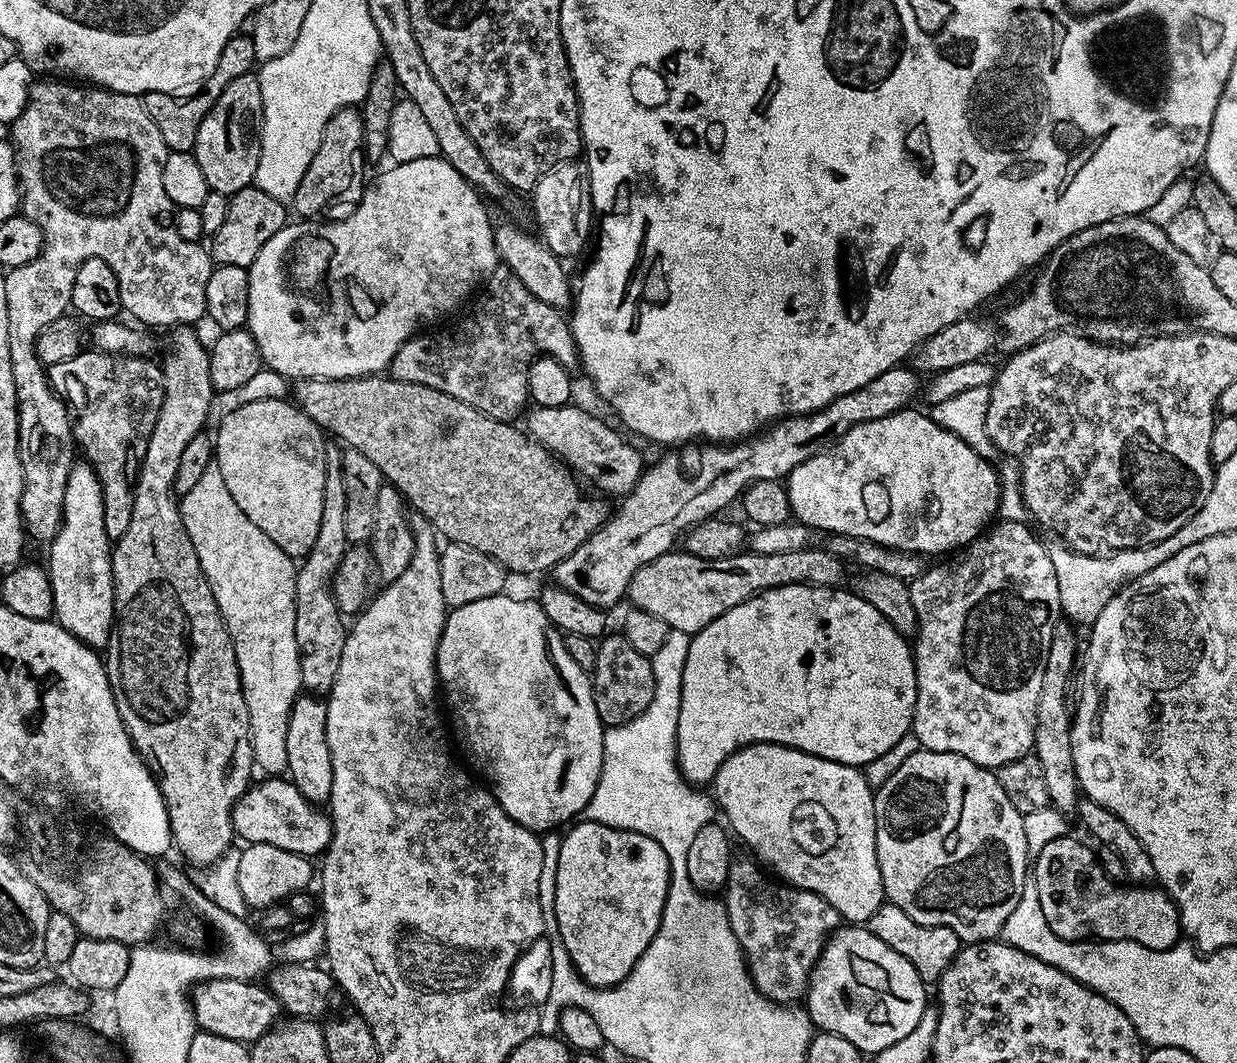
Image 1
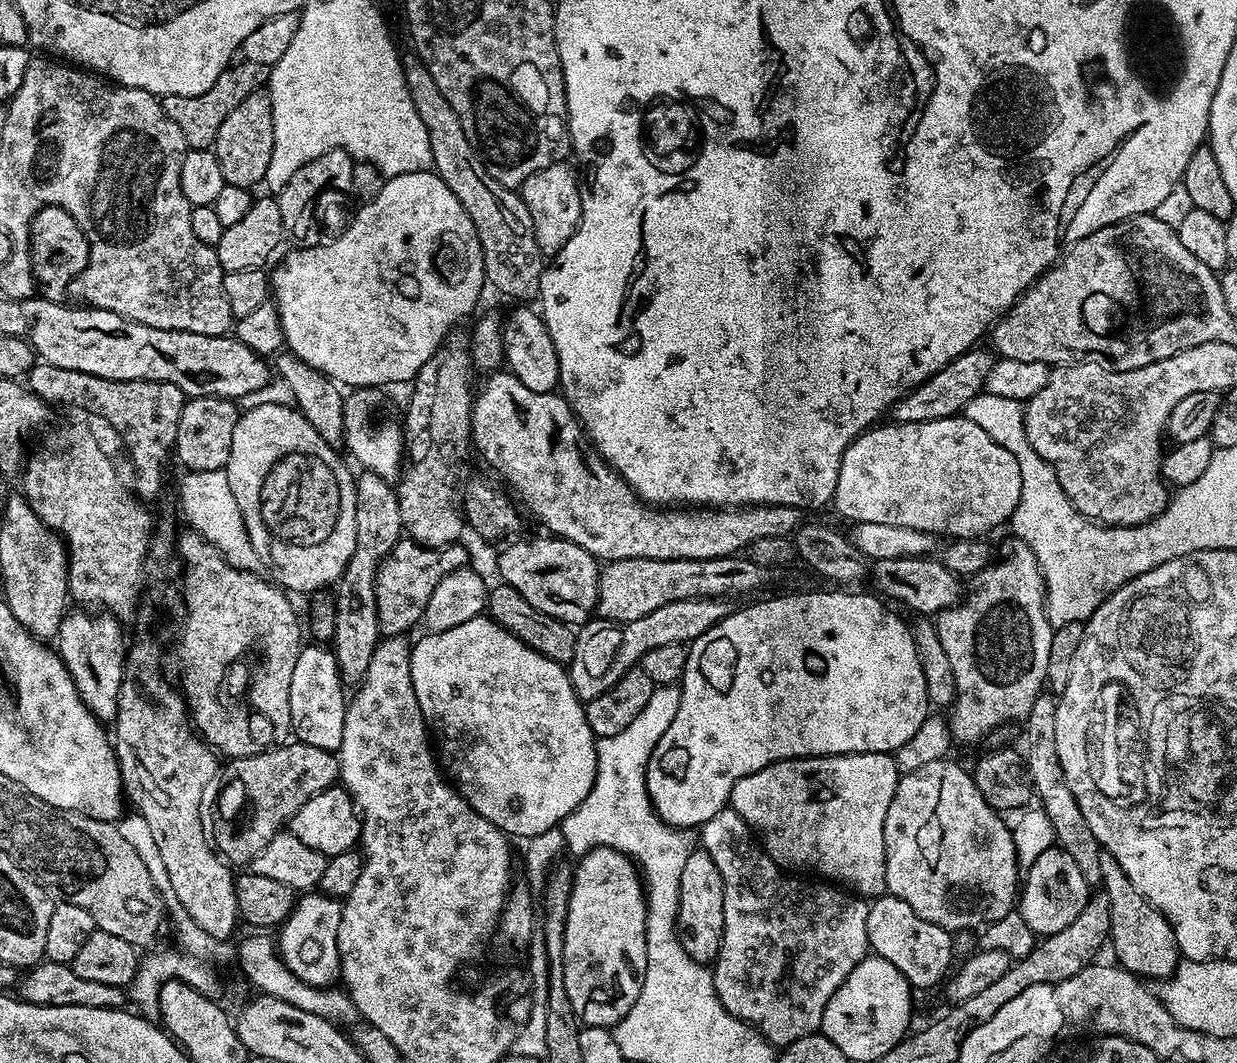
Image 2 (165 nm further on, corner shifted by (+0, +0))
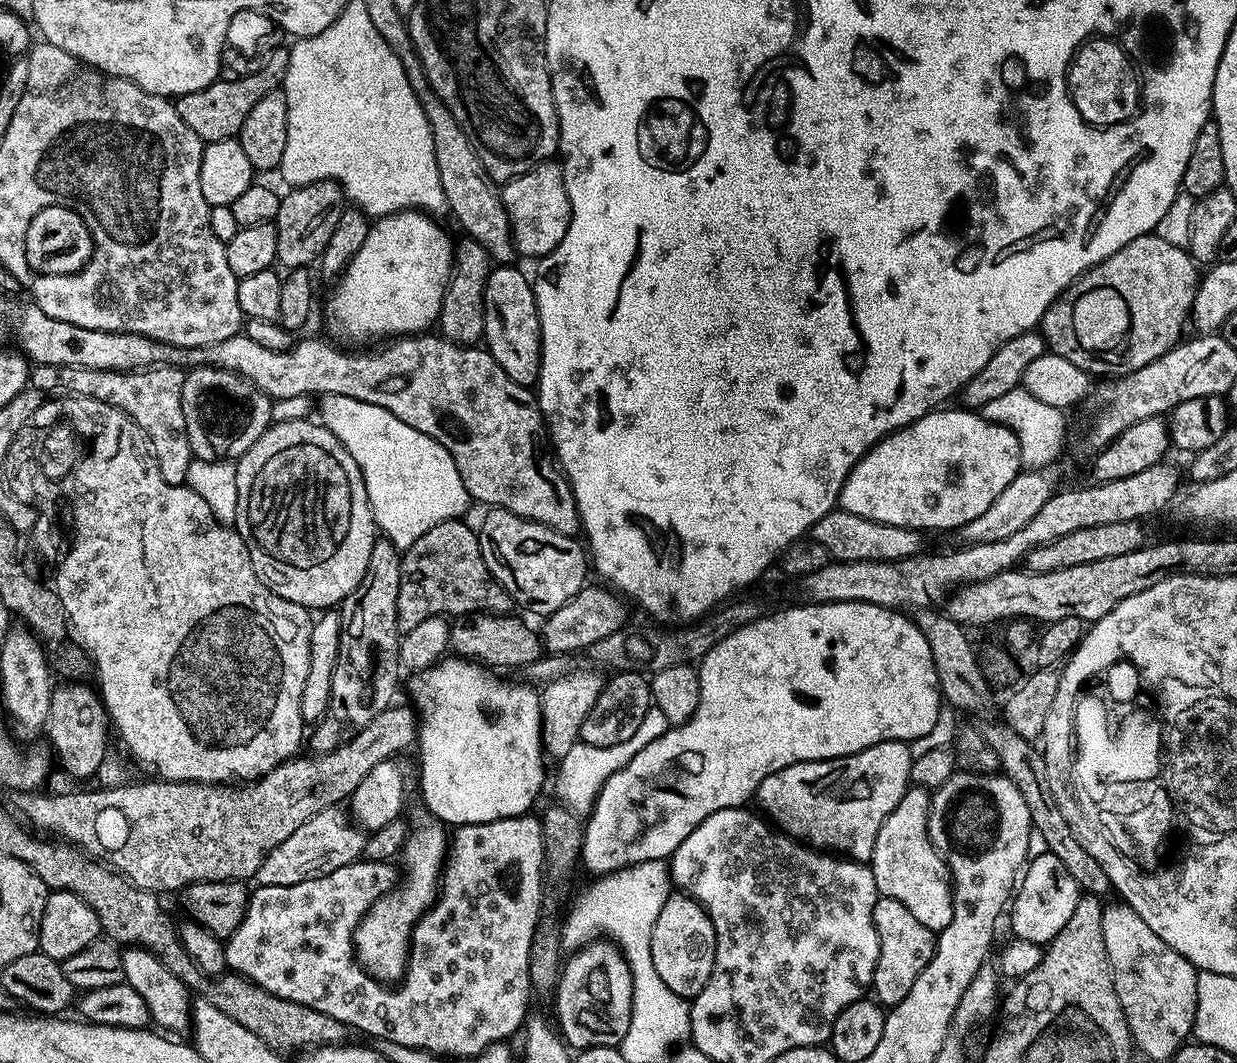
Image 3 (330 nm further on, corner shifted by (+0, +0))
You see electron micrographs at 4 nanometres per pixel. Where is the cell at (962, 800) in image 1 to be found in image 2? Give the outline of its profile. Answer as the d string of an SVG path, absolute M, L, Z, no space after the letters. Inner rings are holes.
M945 758L938 762L929 762L926 766L918 766L918 770L905 772L900 777L898 786L894 790L894 798L890 802L890 810L886 810L886 822L884 823L885 836L885 882L887 891L893 896L902 898L902 902L912 907L914 914L926 918L926 922L934 922L938 926L947 928L953 934L959 934L963 928L976 928L993 924L996 920L1001 920L1013 911L1014 901L1018 896L1018 869L1016 867L1016 847L1012 837L1012 829L1006 823L1005 817L990 807L986 798L978 790L974 782L971 771L967 767L955 764L952 758Z

